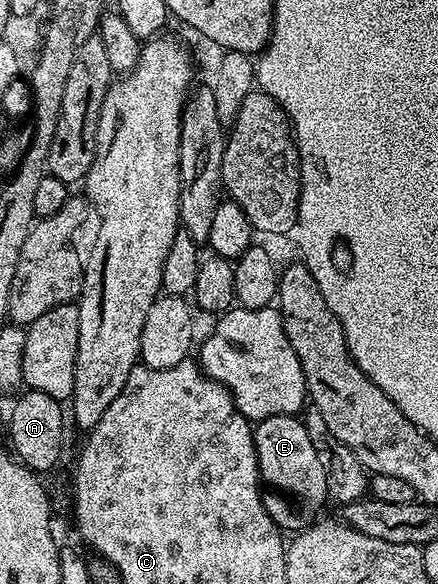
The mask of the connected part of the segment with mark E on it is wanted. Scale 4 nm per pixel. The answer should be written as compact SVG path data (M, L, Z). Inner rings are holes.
M275 415L256 422L253 442L262 482L266 486L274 485L275 488L290 493L301 504L301 509L296 509L287 498L269 495L265 497L266 511L282 530L300 530L310 520L308 517L329 497L329 474L317 442L311 439L311 435L307 435L304 420L297 415Z

